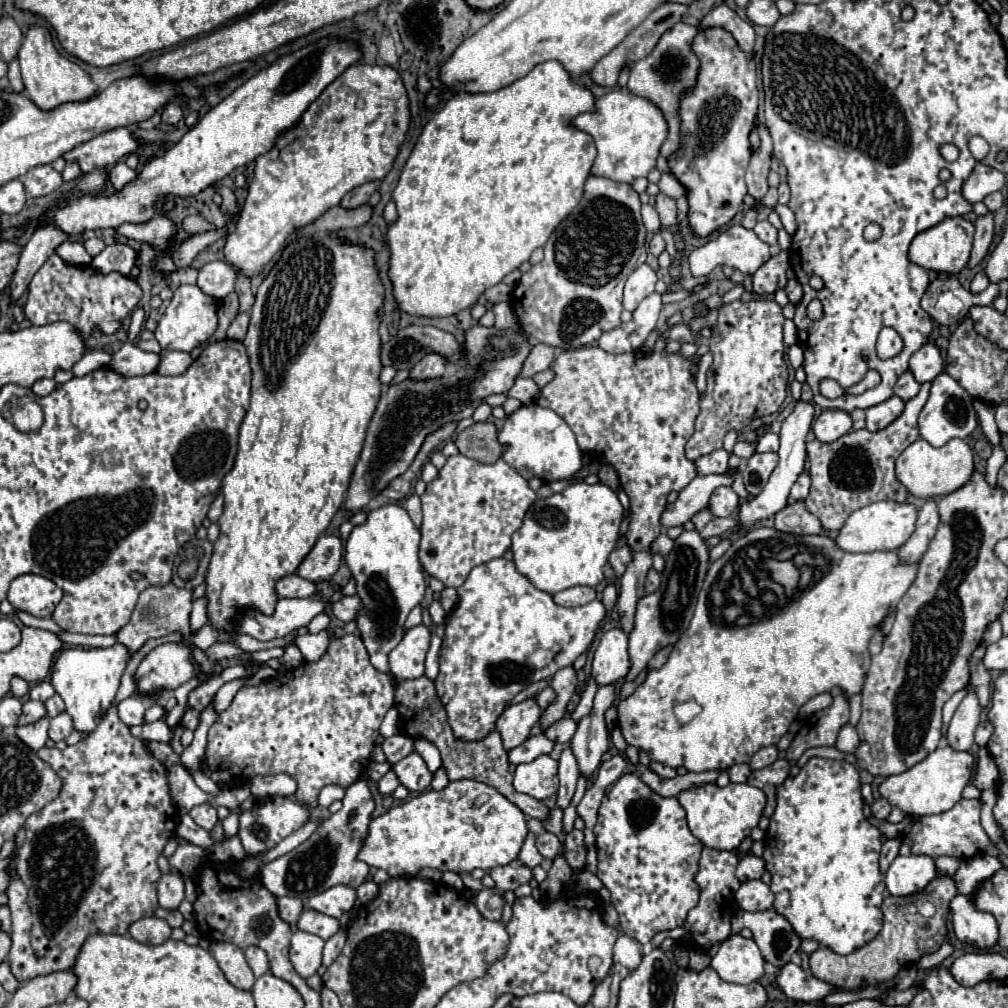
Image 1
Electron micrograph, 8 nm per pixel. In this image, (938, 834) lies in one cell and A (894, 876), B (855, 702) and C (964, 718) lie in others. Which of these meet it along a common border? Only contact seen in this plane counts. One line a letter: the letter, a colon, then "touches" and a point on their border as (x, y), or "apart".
A: touches (924, 855)
B: apart
C: apart

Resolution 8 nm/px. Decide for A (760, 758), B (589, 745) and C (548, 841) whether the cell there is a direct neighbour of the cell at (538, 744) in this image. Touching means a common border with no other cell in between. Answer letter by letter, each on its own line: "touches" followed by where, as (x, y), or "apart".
A: apart
B: apart
C: apart

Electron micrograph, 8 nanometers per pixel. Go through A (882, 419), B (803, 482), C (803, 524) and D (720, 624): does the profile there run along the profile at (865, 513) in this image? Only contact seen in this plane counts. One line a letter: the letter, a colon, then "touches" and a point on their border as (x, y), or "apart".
A: apart
B: apart
C: apart
D: touches (860, 552)

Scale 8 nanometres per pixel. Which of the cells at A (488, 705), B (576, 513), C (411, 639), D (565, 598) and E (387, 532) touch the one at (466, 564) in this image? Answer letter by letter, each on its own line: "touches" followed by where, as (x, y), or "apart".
A: touches (474, 567)
B: touches (522, 523)
C: apart
D: apart
E: touches (418, 555)

